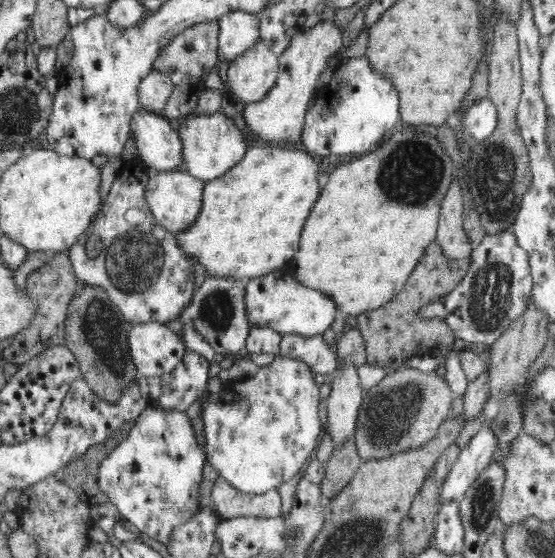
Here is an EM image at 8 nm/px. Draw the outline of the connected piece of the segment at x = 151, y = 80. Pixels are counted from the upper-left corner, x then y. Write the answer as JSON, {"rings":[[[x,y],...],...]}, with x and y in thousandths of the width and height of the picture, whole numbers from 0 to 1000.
{"rings":[[[283,127],[259,138],[247,159],[252,190],[286,206],[294,201],[310,165],[312,152],[306,138]]]}

